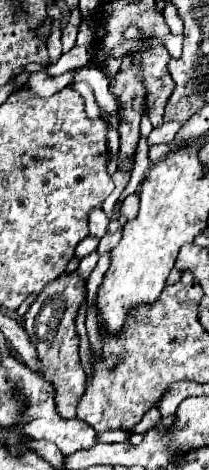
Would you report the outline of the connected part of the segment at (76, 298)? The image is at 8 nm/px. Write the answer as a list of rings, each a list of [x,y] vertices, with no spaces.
[[[74,272],[62,274],[40,292],[40,296],[34,300],[34,304],[24,316],[26,334],[30,336],[30,342],[36,346],[38,352],[38,364],[40,364],[38,374],[42,374],[42,378],[54,386],[54,402],[62,418],[76,416],[76,404],[86,388],[86,374],[80,366],[78,334],[74,328],[74,318],[84,296],[86,296],[86,282]]]

